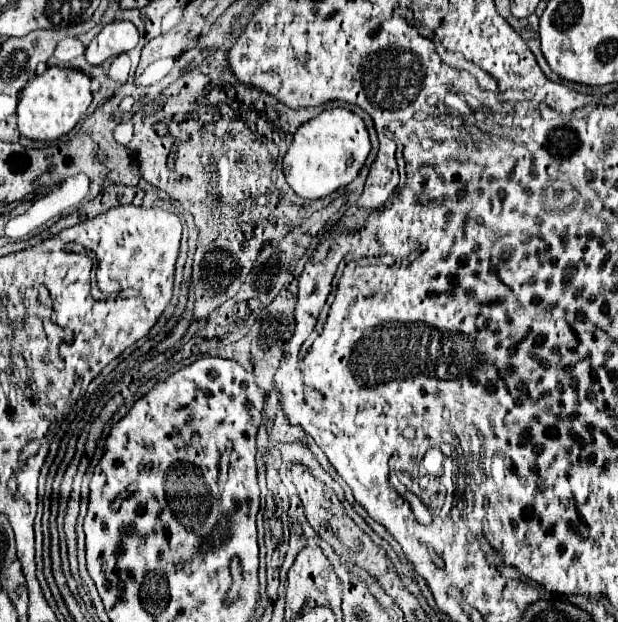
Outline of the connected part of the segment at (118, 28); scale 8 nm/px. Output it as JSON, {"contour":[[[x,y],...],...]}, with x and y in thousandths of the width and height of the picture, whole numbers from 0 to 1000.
{"contour":[[[181,34],[165,43],[165,50],[146,66],[139,79],[139,95],[149,105],[162,105],[178,92],[217,79],[223,69],[223,47],[210,34]]]}

